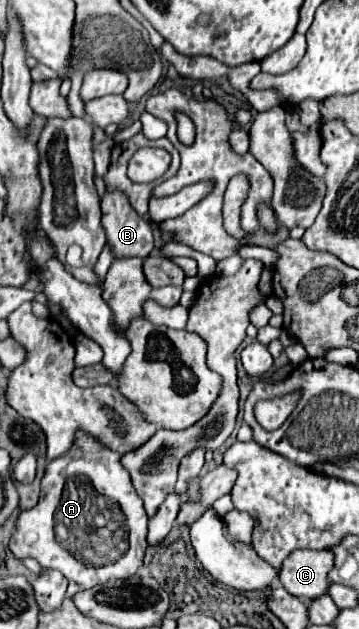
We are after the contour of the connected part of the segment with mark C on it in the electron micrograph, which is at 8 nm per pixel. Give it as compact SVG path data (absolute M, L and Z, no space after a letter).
M296 550L282 562L278 578L292 596L312 600L326 592L332 566L334 558L330 550Z

